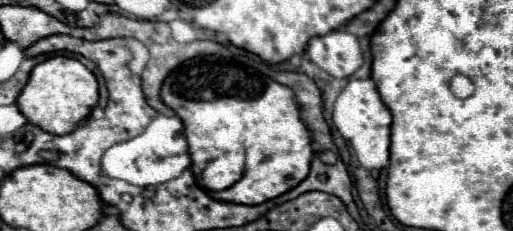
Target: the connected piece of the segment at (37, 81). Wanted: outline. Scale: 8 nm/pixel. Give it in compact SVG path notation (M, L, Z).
M53 56L33 68L25 90L17 98L17 106L25 114L25 118L41 130L49 134L69 134L85 118L89 118L91 110L97 106L97 100L97 80L93 72L89 72L79 60L67 56Z

